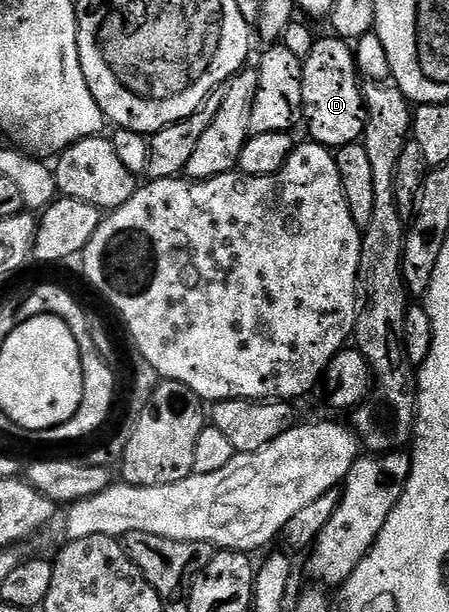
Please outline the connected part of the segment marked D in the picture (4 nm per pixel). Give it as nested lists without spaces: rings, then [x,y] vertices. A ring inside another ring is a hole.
[[[337,36],[319,37],[302,63],[304,127],[311,139],[327,148],[353,146],[366,133],[364,82],[354,59],[354,47]]]

